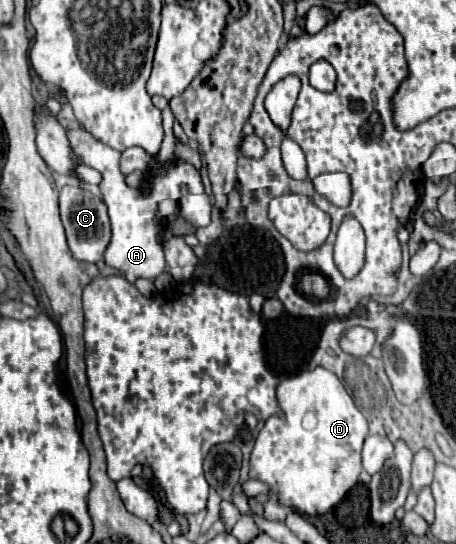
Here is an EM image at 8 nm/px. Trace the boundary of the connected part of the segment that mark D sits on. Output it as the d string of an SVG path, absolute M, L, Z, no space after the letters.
M325 368L287 376L277 386L285 418L269 418L251 452L251 478L273 484L279 500L299 514L323 514L357 484L367 420L343 382Z

